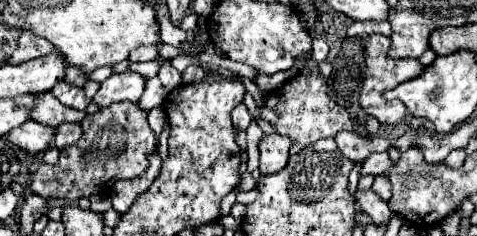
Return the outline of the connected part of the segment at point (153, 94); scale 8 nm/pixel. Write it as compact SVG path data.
M155 76L155 78L147 80L145 94L139 98L139 104L141 104L141 106L147 106L147 110L151 110L151 108L155 108L155 106L161 106L163 100L165 100L165 90L163 90L159 78Z

